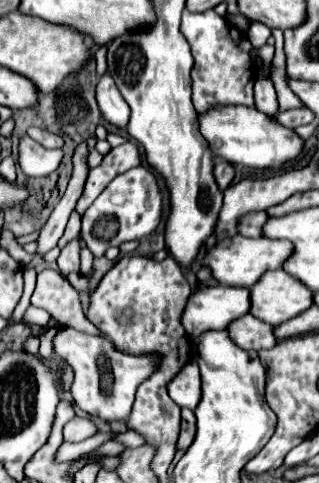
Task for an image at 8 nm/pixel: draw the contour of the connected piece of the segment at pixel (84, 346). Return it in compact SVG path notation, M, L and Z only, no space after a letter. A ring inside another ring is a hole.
M62 327L56 337L54 337L54 349L56 353L68 361L68 365L72 365L74 369L74 383L72 383L72 397L74 397L74 405L78 409L82 409L84 413L92 415L92 417L100 417L104 421L114 421L114 419L126 419L130 413L130 407L134 403L134 393L140 387L140 383L144 383L160 365L158 355L154 353L144 353L144 355L126 355L120 353L118 349L112 347L110 341L102 339L102 337L94 337L88 333L80 333L76 329L70 327ZM106 357L114 375L114 385L112 391L102 395L100 391L100 365L98 359Z

